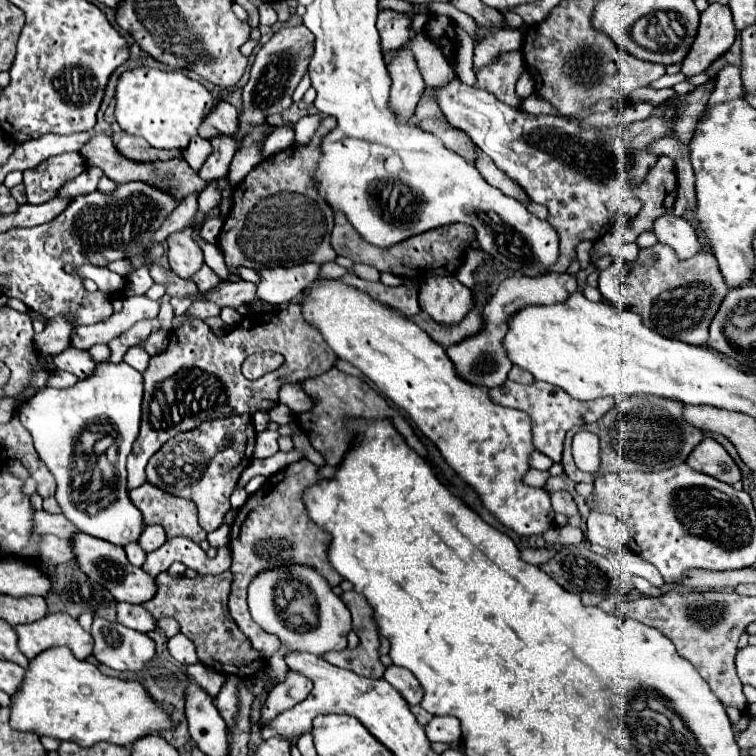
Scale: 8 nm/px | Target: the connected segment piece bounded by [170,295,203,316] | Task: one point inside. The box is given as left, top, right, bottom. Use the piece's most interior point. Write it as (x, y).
(180, 306)

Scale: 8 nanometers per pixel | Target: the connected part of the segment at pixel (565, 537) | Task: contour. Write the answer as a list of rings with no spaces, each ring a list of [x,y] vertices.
[[[555,525],[543,537],[549,545],[579,545],[585,539],[583,531],[577,527],[571,527],[571,525],[567,525],[567,527]]]

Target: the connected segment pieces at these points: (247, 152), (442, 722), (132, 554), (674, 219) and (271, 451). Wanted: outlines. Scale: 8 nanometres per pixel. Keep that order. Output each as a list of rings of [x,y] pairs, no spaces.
[[[253,145],[249,149],[239,149],[235,153],[235,157],[233,157],[233,163],[231,163],[227,179],[233,181],[233,183],[241,183],[243,177],[261,161],[259,149],[261,149],[261,145]]]
[[[433,717],[425,733],[429,741],[441,741],[441,743],[461,743],[461,723],[457,717]]]
[[[129,543],[125,547],[125,553],[127,553],[127,559],[131,561],[131,565],[135,565],[135,567],[141,567],[147,559],[147,553],[137,543]]]
[[[673,213],[657,217],[655,225],[653,225],[653,233],[657,235],[659,243],[673,247],[677,251],[679,259],[689,259],[703,247],[697,241],[697,235],[695,235],[695,229],[691,227],[691,223]]]
[[[265,429],[265,431],[257,433],[253,457],[266,459],[275,455],[279,451],[277,439],[279,439],[279,433],[273,429]]]

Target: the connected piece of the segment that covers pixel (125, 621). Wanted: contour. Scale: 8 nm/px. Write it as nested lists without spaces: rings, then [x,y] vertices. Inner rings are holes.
[[[117,603],[117,623],[149,633],[155,627],[155,619],[149,615],[149,611],[143,605],[127,605],[127,603]]]

